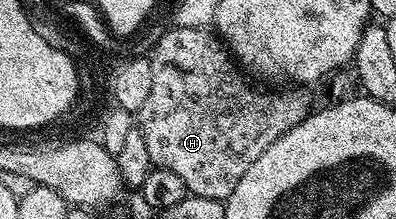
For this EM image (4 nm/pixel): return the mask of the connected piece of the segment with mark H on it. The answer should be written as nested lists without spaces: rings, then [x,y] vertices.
[[[171,28],[157,39],[156,46],[150,52],[154,84],[150,87],[150,99],[146,99],[140,108],[138,128],[146,139],[146,147],[155,168],[175,171],[193,197],[225,202],[234,187],[238,187],[238,179],[250,171],[262,151],[278,143],[286,131],[298,127],[298,123],[302,123],[314,112],[312,97],[304,87],[280,87],[277,93],[255,89],[215,32],[207,28]]]

